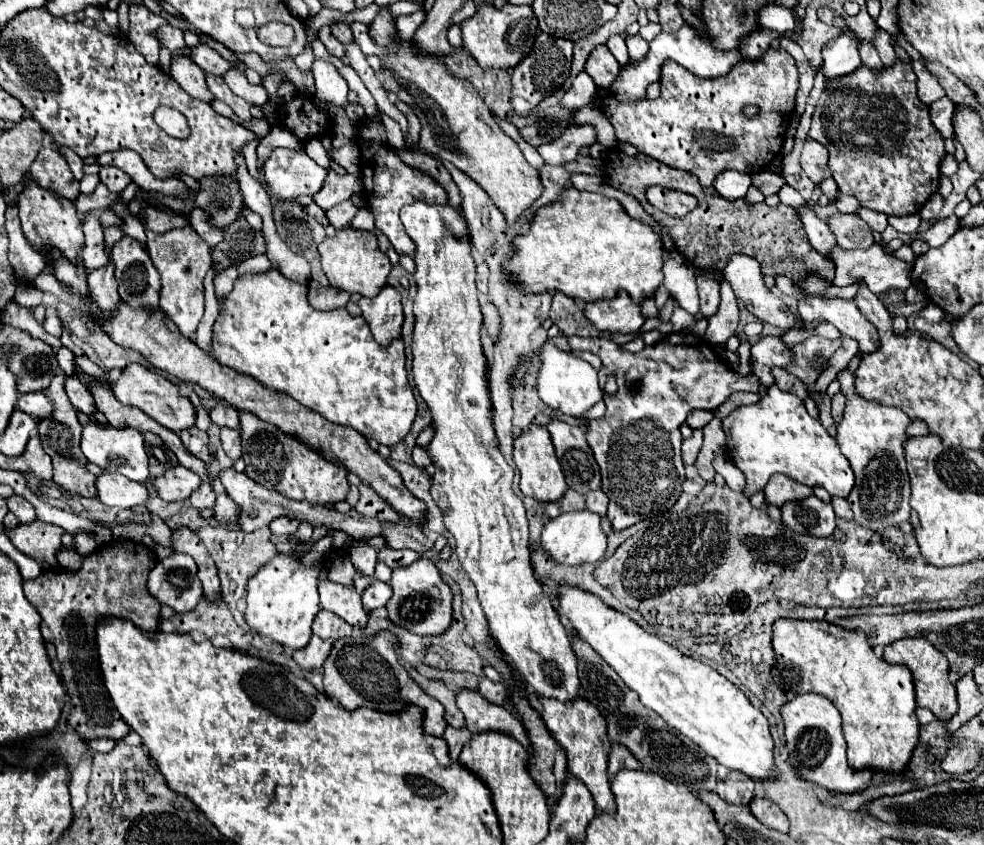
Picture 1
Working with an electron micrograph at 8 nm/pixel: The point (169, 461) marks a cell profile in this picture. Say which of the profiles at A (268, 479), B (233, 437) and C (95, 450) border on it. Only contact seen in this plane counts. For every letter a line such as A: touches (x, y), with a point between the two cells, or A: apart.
A: apart
B: apart
C: touches (147, 455)

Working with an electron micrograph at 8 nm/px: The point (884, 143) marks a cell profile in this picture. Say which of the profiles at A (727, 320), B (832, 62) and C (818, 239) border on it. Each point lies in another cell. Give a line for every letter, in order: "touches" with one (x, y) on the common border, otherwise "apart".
A: apart
B: touches (844, 74)
C: apart

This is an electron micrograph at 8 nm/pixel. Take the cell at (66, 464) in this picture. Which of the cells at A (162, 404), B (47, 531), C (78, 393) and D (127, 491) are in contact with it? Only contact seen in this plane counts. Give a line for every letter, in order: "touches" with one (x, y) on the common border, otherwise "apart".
A: apart
B: apart
C: touches (66, 395)
D: touches (96, 488)

